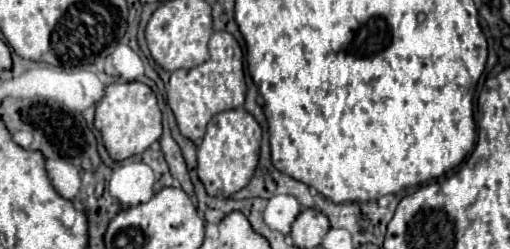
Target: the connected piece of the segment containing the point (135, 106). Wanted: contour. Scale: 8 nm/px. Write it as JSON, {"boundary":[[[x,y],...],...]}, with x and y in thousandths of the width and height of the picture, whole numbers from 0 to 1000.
{"boundary":[[[224,329],[208,345],[200,402],[188,426],[184,506],[200,530],[212,618],[239,651],[263,618],[278,618],[298,570],[314,562],[318,458],[306,410],[306,378],[278,329]]]}

